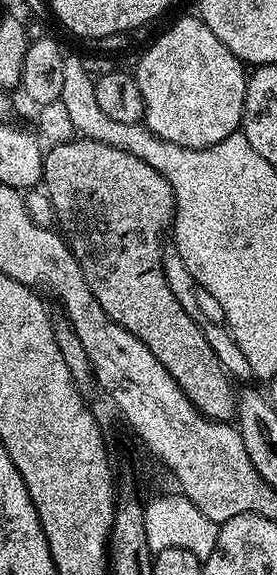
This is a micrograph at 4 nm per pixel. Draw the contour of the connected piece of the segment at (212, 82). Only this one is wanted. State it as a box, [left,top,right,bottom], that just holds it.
[135,17,246,150]

